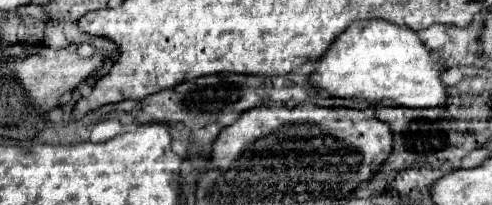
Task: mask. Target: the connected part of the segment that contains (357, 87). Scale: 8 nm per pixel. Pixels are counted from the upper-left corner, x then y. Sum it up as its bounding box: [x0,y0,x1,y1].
[311,20,451,108]

